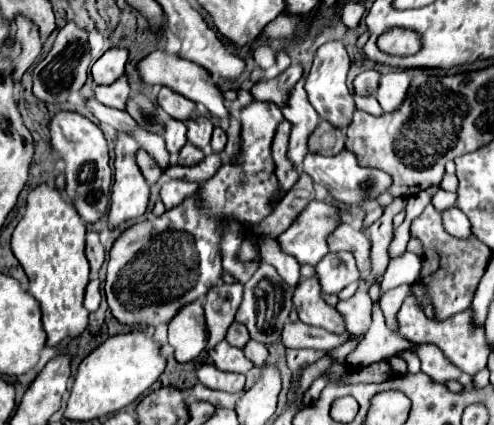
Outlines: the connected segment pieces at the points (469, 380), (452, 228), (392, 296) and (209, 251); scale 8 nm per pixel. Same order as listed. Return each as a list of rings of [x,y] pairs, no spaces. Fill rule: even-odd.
[[[420,344],[416,348],[416,354],[420,356],[420,362],[422,362],[422,370],[436,382],[446,382],[446,380],[458,380],[464,388],[466,386],[474,386],[474,378],[464,374],[462,370],[454,368],[444,356],[442,352],[432,346],[432,344]]]
[[[448,208],[442,212],[442,220],[444,220],[444,230],[456,238],[468,238],[472,234],[470,230],[470,222],[464,216],[464,212],[460,212],[458,208]]]
[[[398,286],[390,292],[386,292],[380,300],[380,308],[384,312],[384,318],[386,318],[386,326],[396,332],[396,312],[400,310],[402,306],[402,300],[410,294],[410,286]]]
[[[252,100],[242,112],[242,152],[238,164],[224,164],[212,180],[200,184],[200,190],[194,198],[184,200],[180,206],[166,210],[160,218],[150,218],[146,222],[138,222],[118,236],[110,250],[108,272],[106,272],[106,300],[112,310],[112,316],[122,324],[146,324],[158,326],[160,322],[168,322],[180,306],[190,300],[198,300],[206,296],[206,290],[220,282],[222,266],[220,266],[220,228],[218,222],[222,218],[236,218],[244,226],[254,226],[262,222],[270,212],[270,198],[278,192],[278,180],[274,176],[274,160],[270,156],[270,142],[276,126],[284,120],[280,108],[276,104],[260,104]]]

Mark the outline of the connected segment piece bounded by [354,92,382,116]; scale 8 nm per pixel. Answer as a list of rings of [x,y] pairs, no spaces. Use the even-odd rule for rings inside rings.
[[[354,92],[354,102],[356,102],[358,110],[364,110],[364,112],[368,112],[372,116],[380,116],[382,114],[382,108],[374,100],[374,96],[356,96],[356,92]]]

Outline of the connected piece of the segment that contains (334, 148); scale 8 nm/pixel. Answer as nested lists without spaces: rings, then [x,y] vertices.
[[[320,122],[316,126],[316,132],[308,136],[308,152],[316,152],[322,156],[338,154],[344,148],[344,136],[338,128],[332,128],[328,122]]]

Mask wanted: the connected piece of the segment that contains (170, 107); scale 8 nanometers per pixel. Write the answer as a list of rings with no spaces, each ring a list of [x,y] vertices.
[[[162,88],[160,90],[160,108],[164,108],[164,112],[168,112],[176,120],[186,120],[194,112],[194,102],[172,92],[170,88]]]

